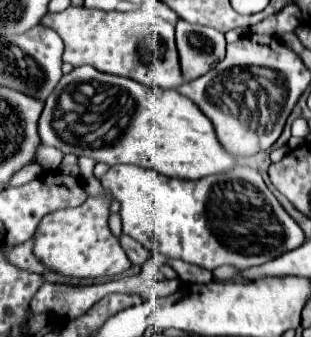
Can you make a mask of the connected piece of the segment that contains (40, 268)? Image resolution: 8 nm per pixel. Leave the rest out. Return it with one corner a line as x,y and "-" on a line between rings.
34,237
21,245
5,249
6,258
20,269
36,271
36,273
50,273
50,269
44,269
44,265
40,265
40,261
36,261
36,255
33,253
33,243

